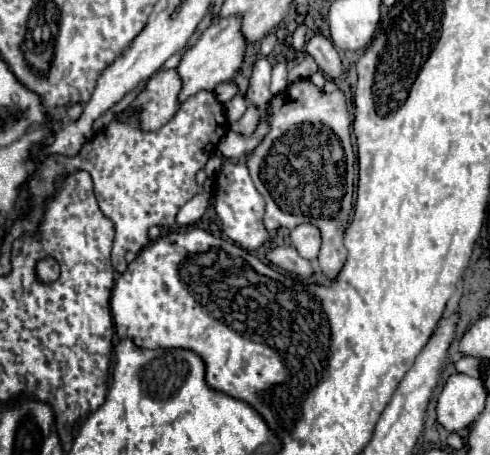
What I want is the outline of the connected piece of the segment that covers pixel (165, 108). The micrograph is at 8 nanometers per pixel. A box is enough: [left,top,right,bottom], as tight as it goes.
[130,70,182,130]

